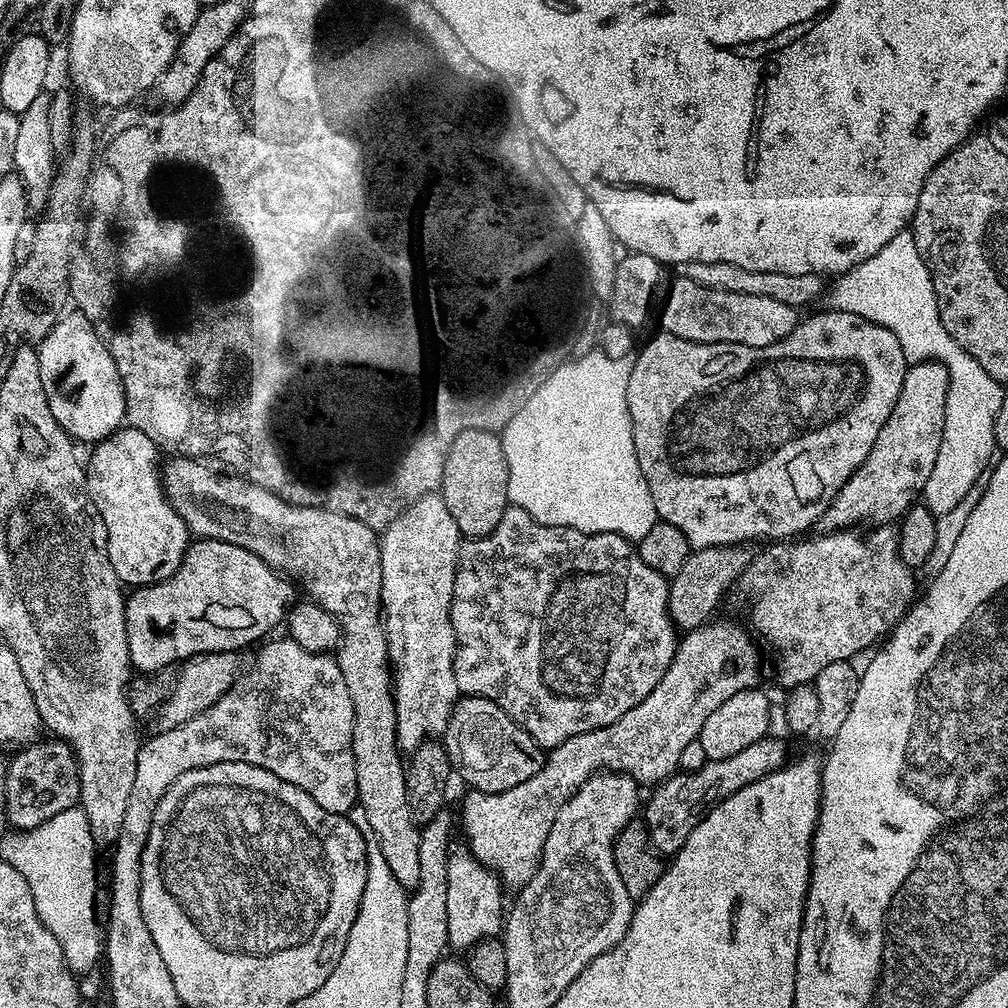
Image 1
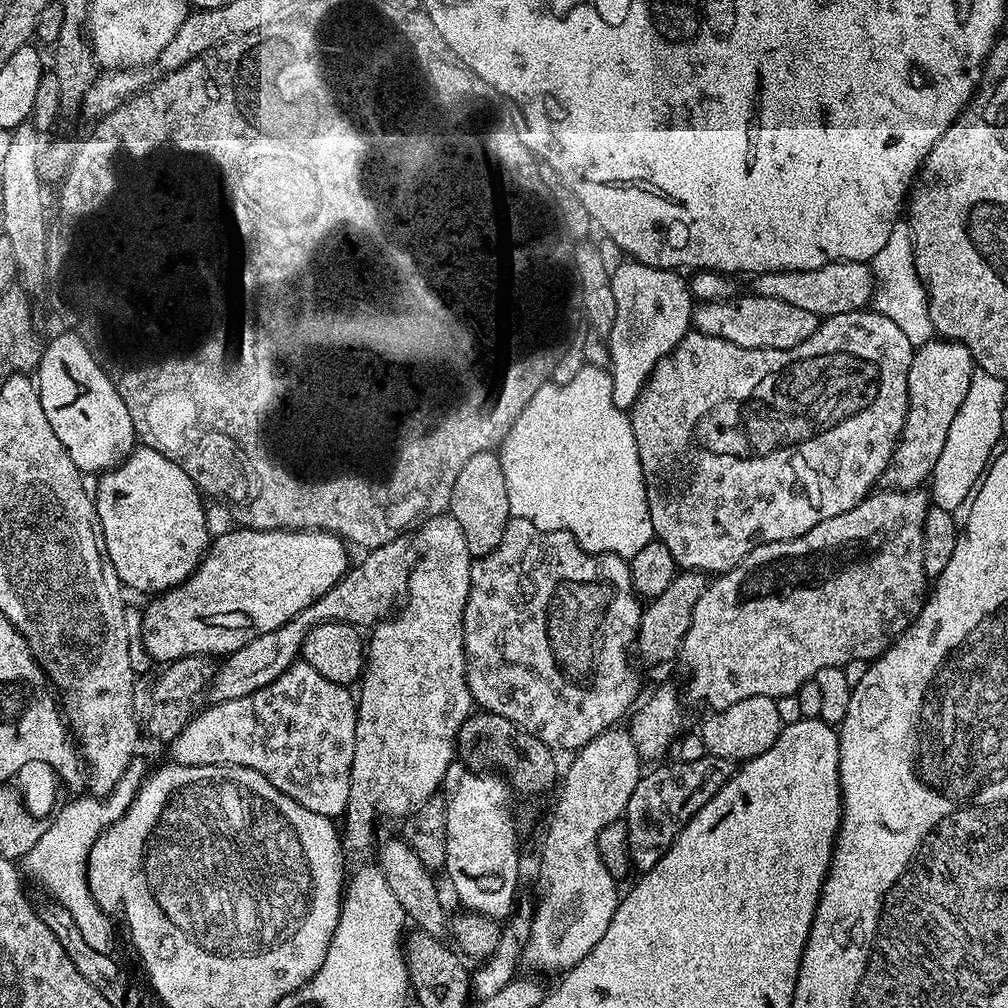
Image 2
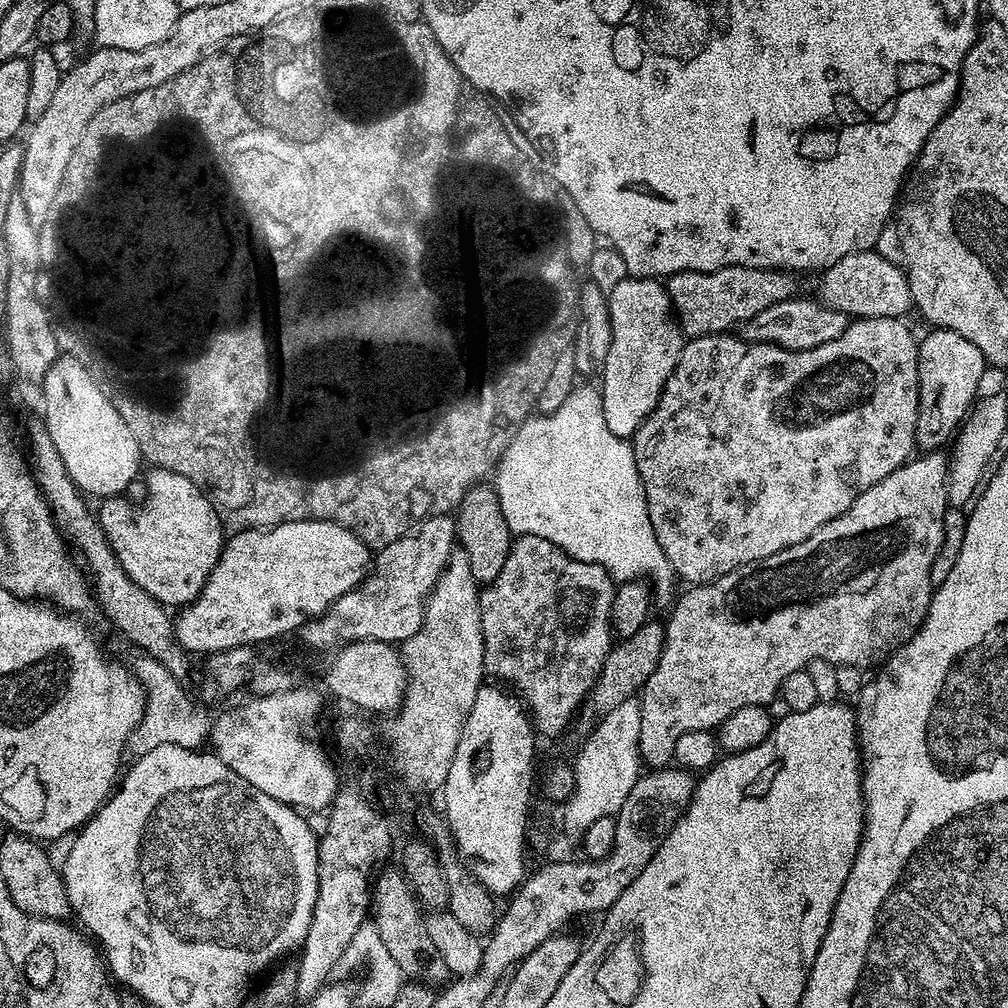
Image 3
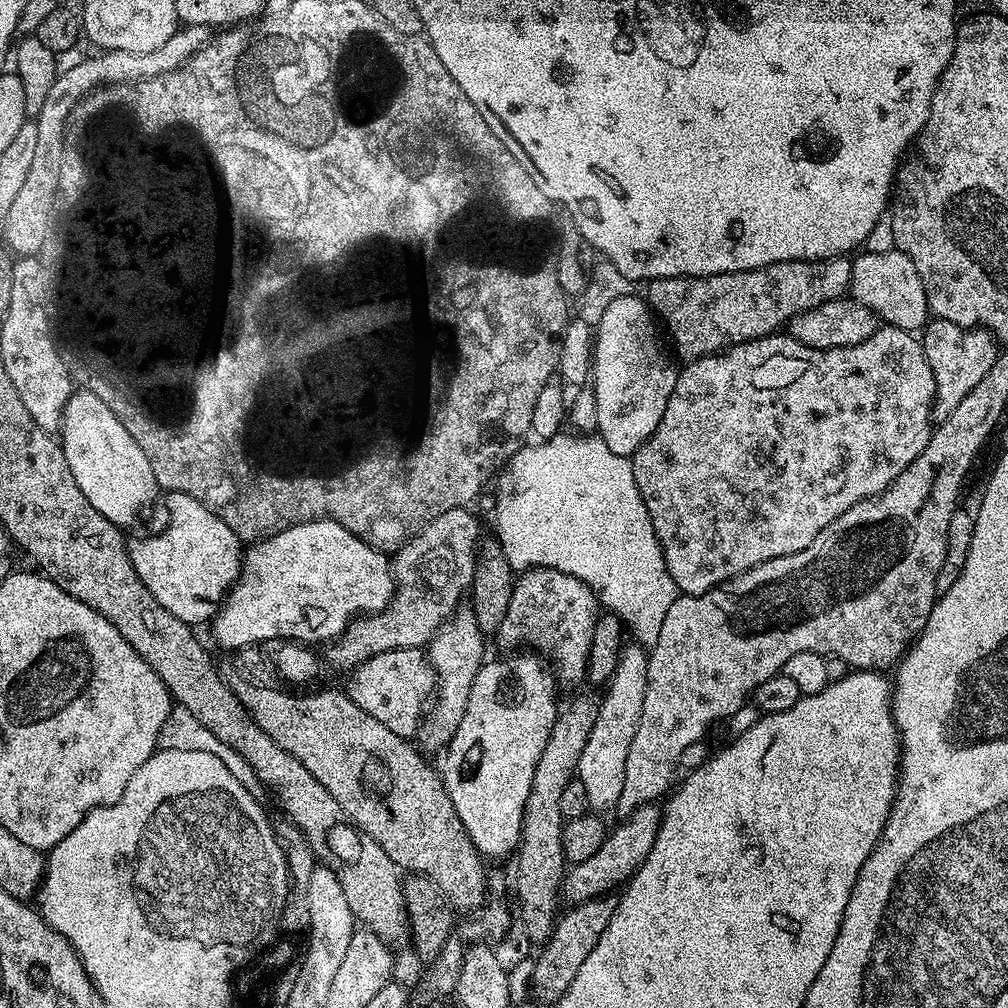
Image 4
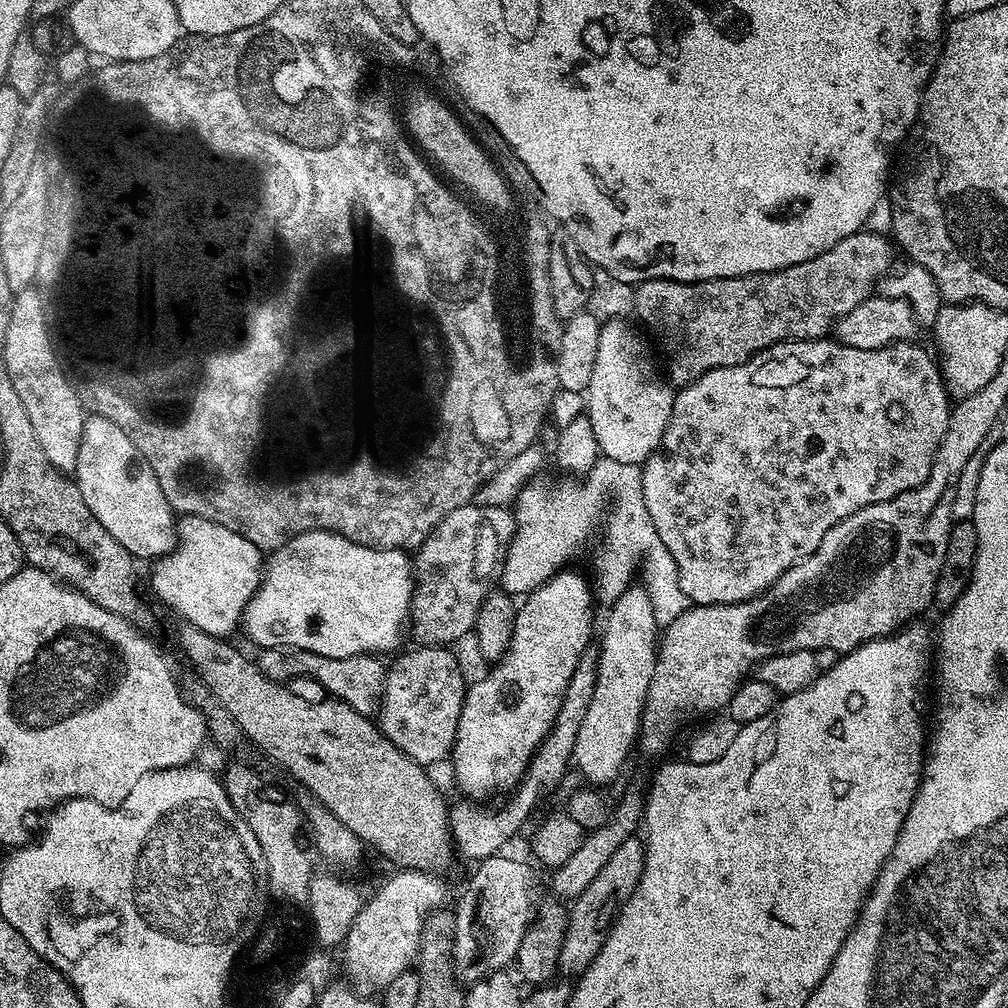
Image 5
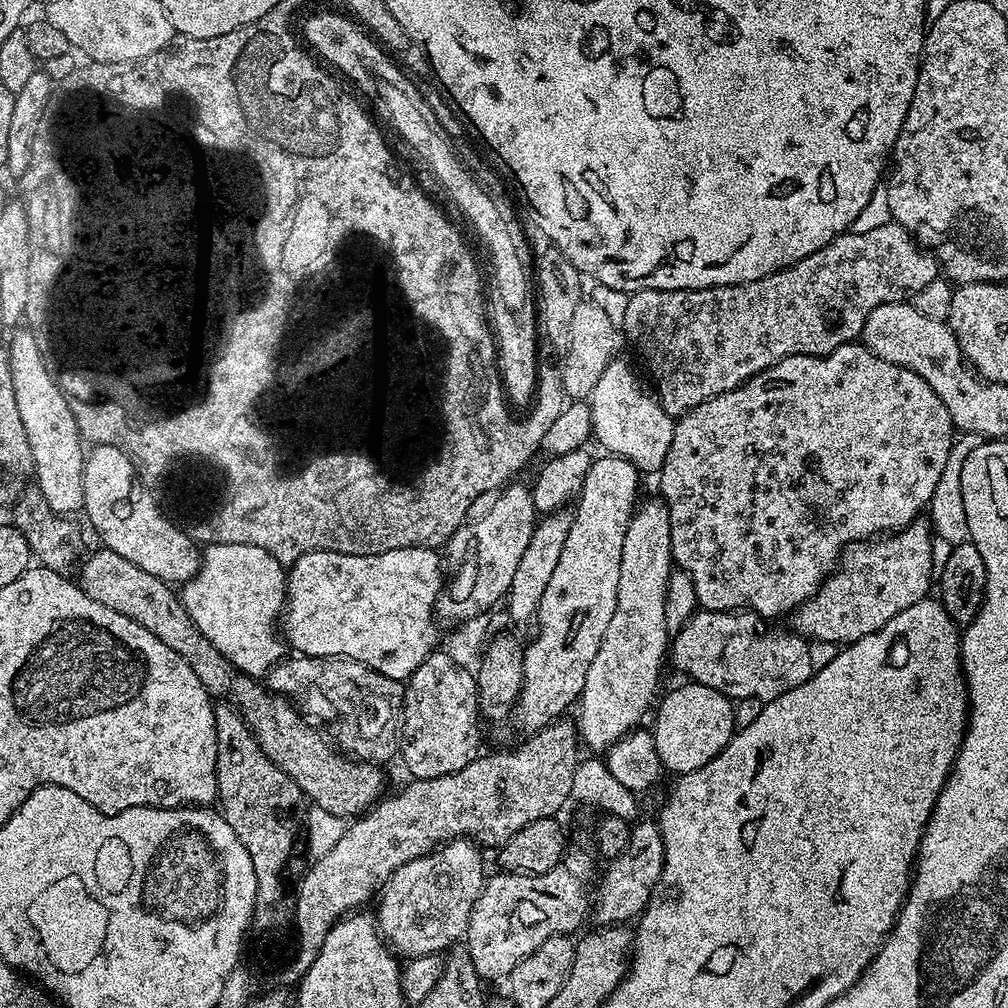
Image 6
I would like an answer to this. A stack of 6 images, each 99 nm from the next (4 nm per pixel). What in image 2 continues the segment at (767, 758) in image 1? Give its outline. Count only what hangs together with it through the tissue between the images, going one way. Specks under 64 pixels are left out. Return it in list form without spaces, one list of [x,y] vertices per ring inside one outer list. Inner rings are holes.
[[[705,754],[695,762],[672,760],[657,763],[653,768],[656,768],[653,772],[645,771],[638,786],[634,786],[634,794],[630,794],[630,802],[622,817],[628,831],[628,858],[631,867],[635,871],[637,868],[640,874],[649,872],[656,865],[690,818],[694,818],[694,814],[698,814],[698,810],[702,810],[702,806],[726,786],[734,764],[726,758]]]

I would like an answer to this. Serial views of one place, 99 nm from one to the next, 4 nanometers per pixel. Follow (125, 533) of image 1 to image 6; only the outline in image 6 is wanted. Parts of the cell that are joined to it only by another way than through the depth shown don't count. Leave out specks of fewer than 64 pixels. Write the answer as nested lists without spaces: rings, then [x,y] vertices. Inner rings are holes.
[[[207,545],[199,570],[184,581],[178,595],[190,618],[194,618],[194,626],[238,671],[264,678],[278,661],[285,659],[286,644],[277,624],[286,599],[286,568],[266,554],[262,546]]]

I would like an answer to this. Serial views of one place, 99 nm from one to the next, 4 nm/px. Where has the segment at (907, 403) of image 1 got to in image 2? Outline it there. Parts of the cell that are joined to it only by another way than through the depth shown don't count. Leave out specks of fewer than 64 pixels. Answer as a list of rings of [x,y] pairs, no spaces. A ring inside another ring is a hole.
[[[933,338],[913,351],[904,429],[882,477],[889,489],[920,488],[923,480],[925,483],[931,477],[942,454],[942,446],[946,446],[950,425],[954,423],[962,402],[966,402],[966,390],[970,390],[973,371],[974,361],[970,350],[956,340]]]

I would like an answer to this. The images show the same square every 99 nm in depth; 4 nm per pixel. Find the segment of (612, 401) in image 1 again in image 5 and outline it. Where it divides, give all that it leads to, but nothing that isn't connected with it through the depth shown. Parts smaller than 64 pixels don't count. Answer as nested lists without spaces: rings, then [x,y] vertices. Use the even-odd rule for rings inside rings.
[[[600,458],[582,482],[584,484],[562,492],[556,488],[543,488],[540,482],[533,482],[522,490],[514,505],[516,533],[504,558],[504,567],[498,572],[499,587],[513,598],[524,598],[545,584],[551,576],[555,576],[575,554],[576,547],[587,538],[600,512],[600,503],[607,496],[612,496],[612,513],[608,516],[604,541],[600,544],[600,557],[596,560],[597,576],[596,580],[594,576],[594,584],[599,599],[601,596],[607,602],[615,602],[633,583],[632,575],[640,560],[644,560],[642,586],[648,591],[654,606],[657,625],[667,626],[674,622],[690,607],[690,601],[686,594],[682,594],[682,586],[678,582],[678,566],[674,558],[670,558],[670,550],[662,546],[662,538],[658,538],[654,522],[650,522],[650,514],[646,514],[641,469]]]

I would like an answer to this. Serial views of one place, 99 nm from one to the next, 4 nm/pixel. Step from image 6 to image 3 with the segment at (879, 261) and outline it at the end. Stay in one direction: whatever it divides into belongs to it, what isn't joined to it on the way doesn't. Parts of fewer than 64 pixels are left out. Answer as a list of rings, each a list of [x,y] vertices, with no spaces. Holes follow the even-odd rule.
[[[726,266],[722,270],[713,272],[675,272],[667,277],[666,287],[669,302],[676,323],[679,325],[683,335],[691,338],[694,336],[715,336],[717,334],[728,334],[735,326],[742,326],[754,314],[762,314],[766,306],[774,306],[774,302],[791,300],[797,295],[796,280],[791,271],[777,270],[775,268],[751,268],[750,266]]]

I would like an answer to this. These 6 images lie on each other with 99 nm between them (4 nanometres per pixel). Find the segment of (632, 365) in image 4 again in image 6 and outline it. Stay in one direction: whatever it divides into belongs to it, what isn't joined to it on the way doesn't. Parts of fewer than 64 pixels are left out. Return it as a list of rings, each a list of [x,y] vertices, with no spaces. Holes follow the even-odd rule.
[[[620,359],[609,362],[588,397],[593,437],[603,451],[626,457],[641,473],[656,474],[664,465],[675,421],[662,410],[659,401],[649,391],[645,392],[631,368]]]

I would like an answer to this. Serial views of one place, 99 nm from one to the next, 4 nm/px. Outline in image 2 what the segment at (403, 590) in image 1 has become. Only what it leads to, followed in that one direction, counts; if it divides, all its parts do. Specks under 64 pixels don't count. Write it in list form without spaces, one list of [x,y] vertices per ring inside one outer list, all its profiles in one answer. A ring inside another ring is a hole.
[[[451,514],[429,516],[419,525],[420,544],[418,540],[418,559],[412,566],[408,579],[406,599],[399,605],[398,611],[391,618],[385,618],[371,629],[372,637],[366,640],[366,667],[359,681],[360,696],[356,700],[356,737],[354,738],[354,762],[350,774],[350,798],[348,808],[342,817],[342,844],[349,853],[364,852],[372,844],[372,827],[376,824],[376,815],[397,816],[403,818],[413,807],[426,802],[431,796],[437,795],[438,789],[444,783],[446,770],[454,762],[457,755],[456,736],[459,728],[474,712],[474,701],[470,694],[470,686],[466,682],[466,654],[464,653],[464,607],[470,594],[470,570],[473,557],[466,546],[466,538],[462,535],[462,526]]]

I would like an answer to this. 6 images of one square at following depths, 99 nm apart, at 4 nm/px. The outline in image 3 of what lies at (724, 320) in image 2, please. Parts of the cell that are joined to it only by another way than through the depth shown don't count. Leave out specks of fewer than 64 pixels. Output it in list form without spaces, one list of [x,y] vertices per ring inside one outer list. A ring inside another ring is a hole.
[[[816,298],[800,299],[774,302],[774,306],[766,306],[762,314],[754,314],[754,318],[742,325],[743,339],[753,344],[777,344],[779,348],[801,352],[822,346],[822,342],[834,342],[848,329],[850,317],[842,314],[842,310],[834,310]]]

